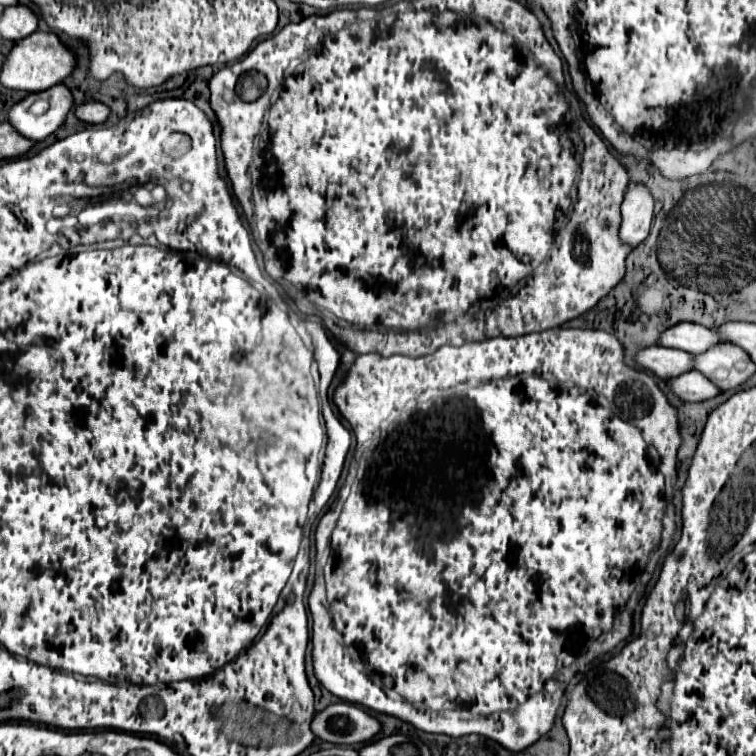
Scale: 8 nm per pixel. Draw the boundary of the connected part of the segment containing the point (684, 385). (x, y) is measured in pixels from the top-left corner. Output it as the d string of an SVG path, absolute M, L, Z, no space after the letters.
M701 371L683 373L681 377L669 379L667 383L683 401L707 401L721 393L719 387L713 385Z

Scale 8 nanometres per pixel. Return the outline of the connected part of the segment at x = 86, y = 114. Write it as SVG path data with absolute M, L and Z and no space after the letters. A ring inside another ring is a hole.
M91 101L91 103L85 103L81 107L75 109L75 115L81 119L81 121L87 121L87 123L105 123L107 117L109 117L111 109L99 101Z

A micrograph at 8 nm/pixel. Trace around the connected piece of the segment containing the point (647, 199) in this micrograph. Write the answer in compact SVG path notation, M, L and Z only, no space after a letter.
M643 183L629 185L621 205L621 215L623 215L623 223L619 229L621 241L637 247L649 235L653 207L655 207L655 199Z

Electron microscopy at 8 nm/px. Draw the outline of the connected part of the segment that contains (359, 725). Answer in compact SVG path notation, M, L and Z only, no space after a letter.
M335 703L315 715L311 729L323 741L357 745L369 743L381 731L381 723L353 703Z

